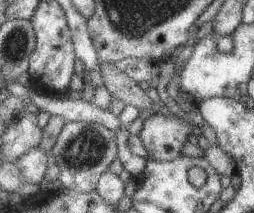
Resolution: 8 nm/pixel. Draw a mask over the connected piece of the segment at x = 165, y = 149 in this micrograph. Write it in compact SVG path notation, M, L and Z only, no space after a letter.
M163 112L151 114L138 131L147 155L158 162L170 162L181 155L193 126L182 118Z

